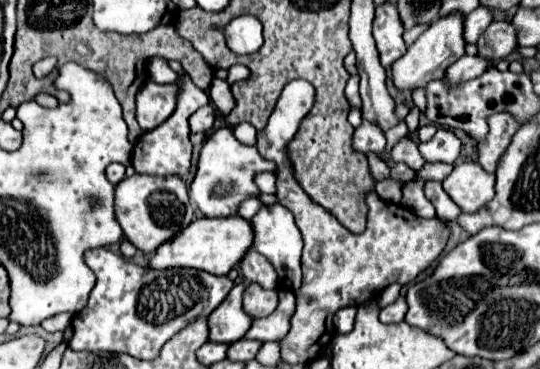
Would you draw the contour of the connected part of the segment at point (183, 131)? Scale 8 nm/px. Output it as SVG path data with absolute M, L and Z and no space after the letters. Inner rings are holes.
M168 62L170 68L174 72L180 72L180 96L178 96L178 104L176 110L172 112L172 116L162 122L158 128L144 132L140 136L140 140L134 144L132 150L132 166L138 174L148 174L148 176L180 176L184 178L190 172L190 164L192 164L192 142L190 142L190 128L188 128L188 118L192 112L196 112L198 108L206 106L210 102L208 94L204 90L200 90L184 72L184 68L180 66L180 62Z

